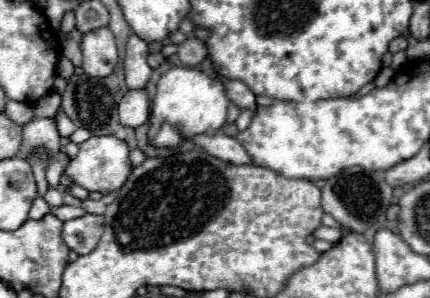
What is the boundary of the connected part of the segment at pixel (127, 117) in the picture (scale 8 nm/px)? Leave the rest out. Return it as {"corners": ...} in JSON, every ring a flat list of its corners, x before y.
{"corners":[[132,89,120,101,120,123,128,127,140,127,148,121,148,91]]}

